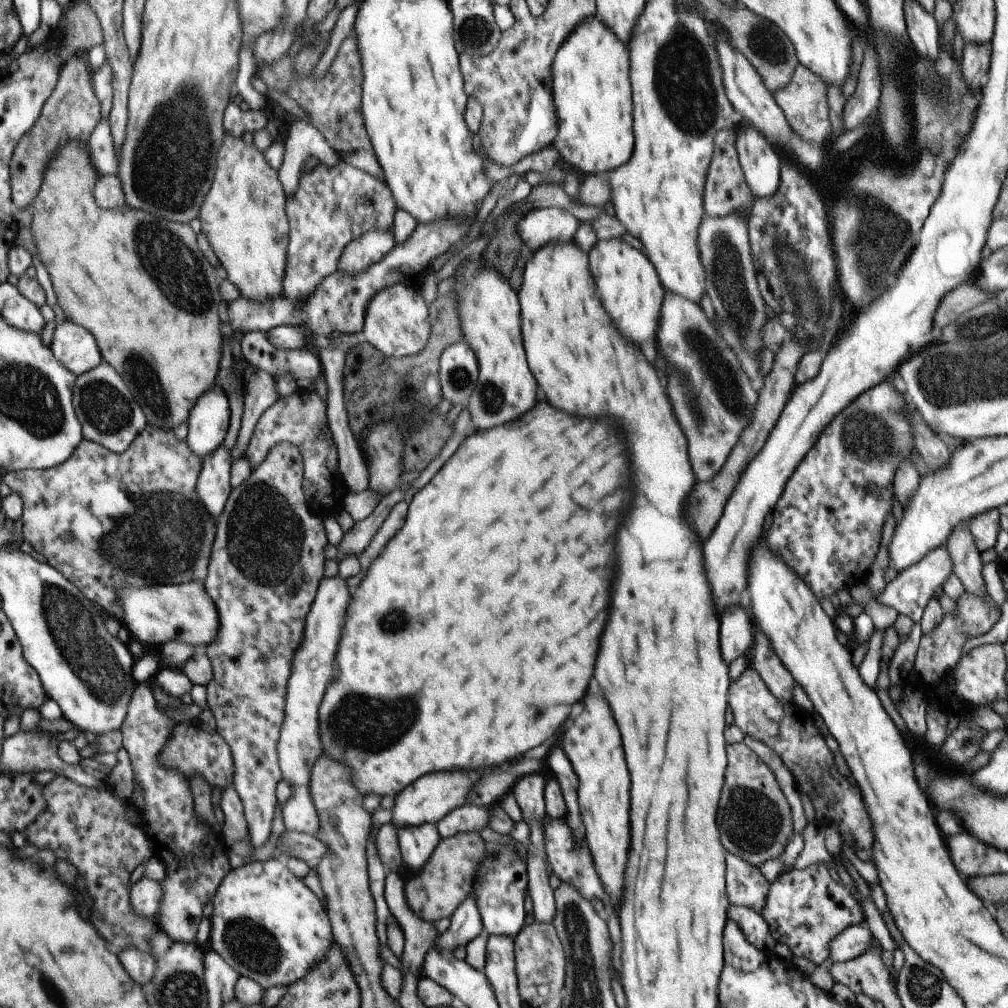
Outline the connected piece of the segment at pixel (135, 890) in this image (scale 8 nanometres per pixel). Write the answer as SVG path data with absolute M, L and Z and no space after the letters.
M144 875L131 886L131 905L135 913L145 917L158 914L163 902L163 888L159 881Z

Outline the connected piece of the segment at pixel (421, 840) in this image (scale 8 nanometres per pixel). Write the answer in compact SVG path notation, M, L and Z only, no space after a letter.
M432 823L400 827L397 836L402 853L400 871L419 871L441 839L437 825Z

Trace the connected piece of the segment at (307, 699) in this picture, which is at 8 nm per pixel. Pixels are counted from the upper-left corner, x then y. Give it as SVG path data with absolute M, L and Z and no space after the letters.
M339 574L324 577L317 588L310 612L305 620L303 643L295 652L287 686L285 719L277 746L281 775L292 786L292 798L282 807L283 821L288 830L314 835L320 819L310 791L311 770L323 748L319 733L319 706L327 687L336 674L337 648L345 625L347 610L352 600L352 589Z

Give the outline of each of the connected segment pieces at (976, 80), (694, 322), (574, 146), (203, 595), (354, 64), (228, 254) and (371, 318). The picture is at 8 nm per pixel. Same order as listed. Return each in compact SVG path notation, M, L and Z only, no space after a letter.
M991 42L968 43L963 48L961 75L964 75L965 83L968 83L969 87L978 91L988 82L992 53Z
M664 291L656 342L668 360L668 396L670 402L674 400L674 416L688 440L688 458L694 476L710 480L720 472L724 460L751 423L759 389L753 386L739 356L710 323L702 307L690 299Z
M598 17L569 32L554 55L552 90L558 130L552 144L568 164L584 174L598 174L628 162L634 146L629 47Z
M197 581L177 585L123 587L119 599L124 615L124 635L158 648L168 641L180 641L203 649L219 638L220 619L217 606L205 586Z
M351 32L340 46L328 74L319 82L312 82L312 74L300 82L292 82L292 71L295 57L289 58L288 53L278 62L258 71L258 76L267 84L268 88L275 88L281 94L285 93L296 100L304 112L310 115L310 122L329 142L338 153L355 150L370 150L370 140L364 128L363 112L361 109L361 94L363 90L363 76L360 58L356 46L356 35Z
M227 134L217 154L215 177L200 209L202 233L208 236L219 264L227 272L226 280L239 291L242 298L257 303L268 303L283 294L286 270L286 253L289 241L289 220L278 172L267 163L265 156L254 146L247 146L242 139Z
M404 283L376 291L366 305L362 341L370 343L377 348L378 353L383 353L386 357L404 358L419 353L424 350L430 333L429 307L418 290Z

